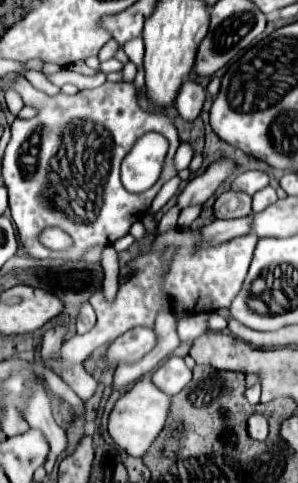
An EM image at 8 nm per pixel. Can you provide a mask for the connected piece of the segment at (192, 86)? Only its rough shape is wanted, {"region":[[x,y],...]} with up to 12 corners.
{"region":[[187,80],[175,108],[185,120],[195,120],[205,104],[207,90]]}

